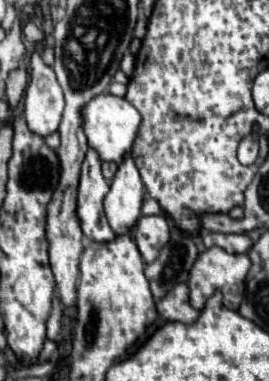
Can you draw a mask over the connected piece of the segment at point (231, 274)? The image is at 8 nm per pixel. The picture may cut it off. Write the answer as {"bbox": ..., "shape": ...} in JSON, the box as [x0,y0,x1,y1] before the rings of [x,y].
{"bbox":[188,247,250,309],"shape":[[[210,247],[206,249],[202,255],[198,255],[198,261],[194,263],[194,269],[190,269],[190,279],[188,279],[188,287],[190,287],[190,303],[194,305],[194,309],[202,309],[206,299],[214,293],[214,291],[222,291],[224,295],[224,307],[228,309],[238,309],[240,301],[244,297],[244,281],[246,281],[246,273],[250,269],[250,259],[248,255],[236,255],[236,253],[228,253],[224,249],[218,247]]]}

